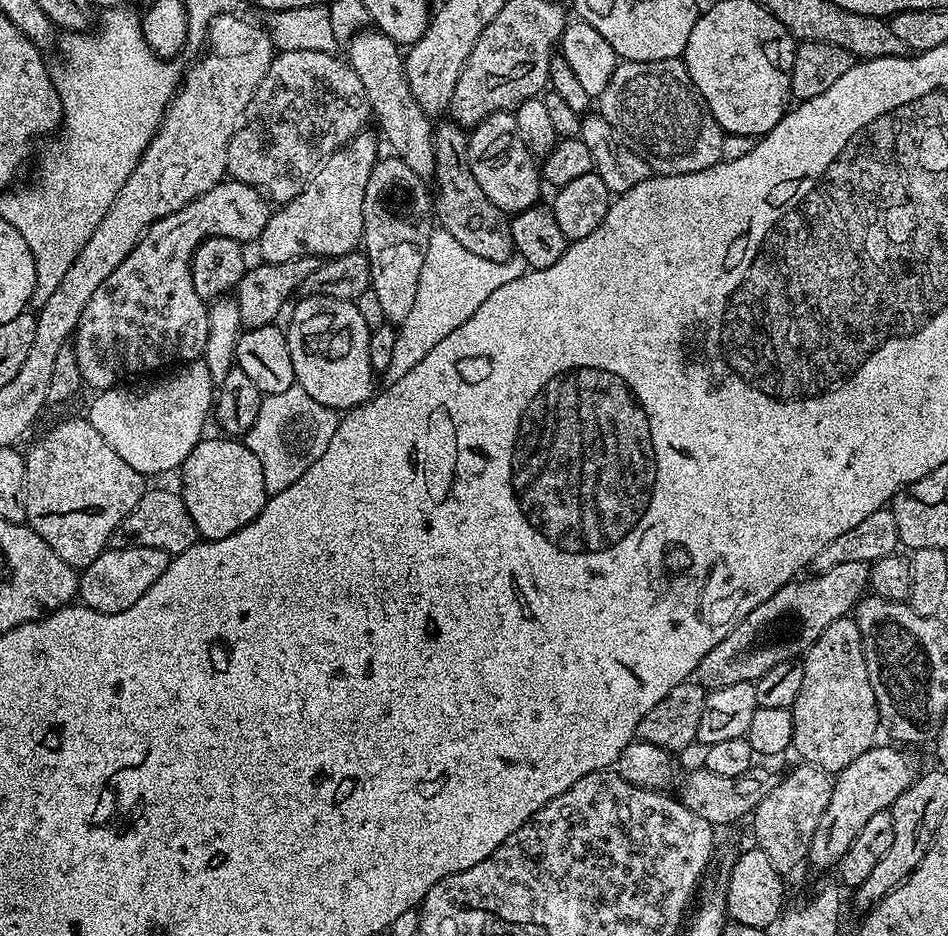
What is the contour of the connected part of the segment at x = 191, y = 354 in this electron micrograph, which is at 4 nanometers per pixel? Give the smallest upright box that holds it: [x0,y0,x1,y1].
[74,178,273,390]

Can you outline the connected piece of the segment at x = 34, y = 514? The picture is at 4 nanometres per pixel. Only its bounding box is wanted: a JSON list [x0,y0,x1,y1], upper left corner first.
[24,418,146,570]

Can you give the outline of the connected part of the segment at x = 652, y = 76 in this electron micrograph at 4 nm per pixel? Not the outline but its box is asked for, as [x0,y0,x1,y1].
[598,59,726,174]

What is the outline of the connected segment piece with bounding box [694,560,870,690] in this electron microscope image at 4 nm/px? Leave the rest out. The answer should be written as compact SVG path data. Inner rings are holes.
M867 560L838 562L838 566L830 566L815 574L817 576L812 576L809 580L804 580L805 578L792 580L786 586L782 586L782 590L766 598L762 606L750 610L750 614L746 614L746 618L742 618L742 622L734 626L734 630L730 630L730 634L726 634L726 638L722 638L718 646L714 646L714 650L710 650L710 654L706 654L702 662L698 662L694 673L695 683L702 685L706 690L711 690L722 686L734 686L734 682L755 682L759 676L766 674L766 670L774 670L778 662L803 657L808 647L822 634L822 630L826 630L830 622L838 622L838 618L849 615L855 609L857 600L861 599L870 588L870 564Z

